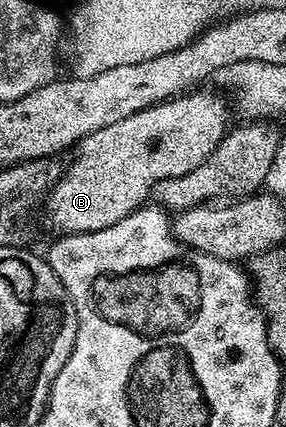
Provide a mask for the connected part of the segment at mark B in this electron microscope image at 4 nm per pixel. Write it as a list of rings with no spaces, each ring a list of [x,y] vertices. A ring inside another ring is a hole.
[[[202,90],[174,96],[138,114],[130,114],[130,118],[122,118],[122,122],[114,122],[114,126],[102,126],[102,130],[94,130],[94,134],[86,134],[86,138],[76,143],[72,161],[68,168],[66,164],[66,171],[48,190],[42,204],[43,211],[48,211],[48,224],[56,234],[63,237],[106,230],[106,226],[122,222],[122,218],[141,207],[153,195],[156,184],[198,170],[198,166],[210,158],[229,131],[228,104],[216,92],[198,91]]]

